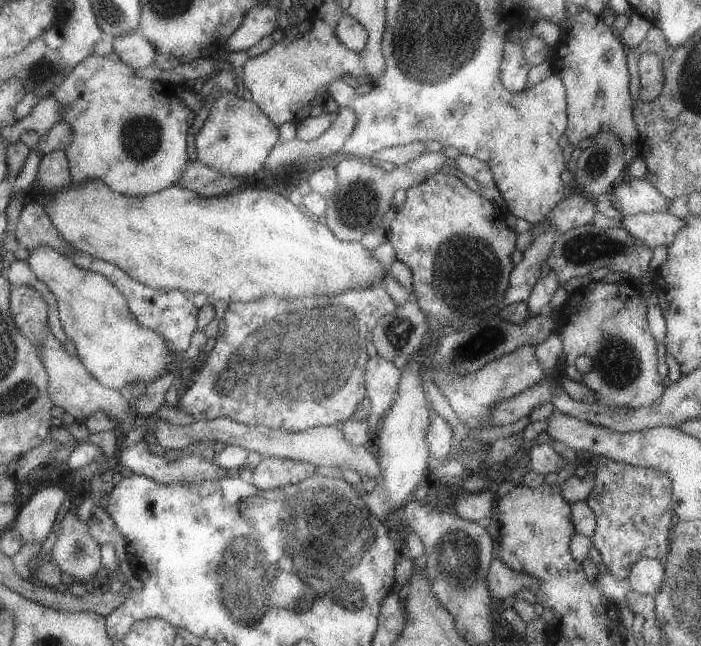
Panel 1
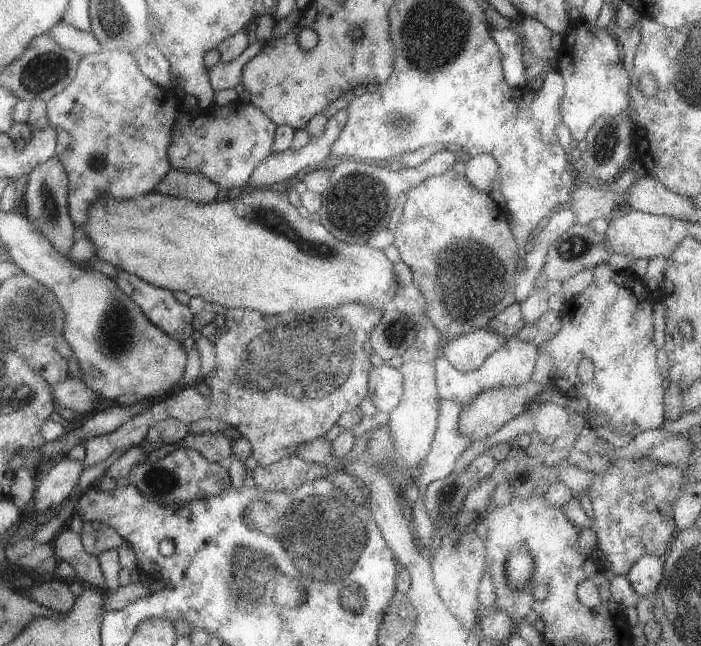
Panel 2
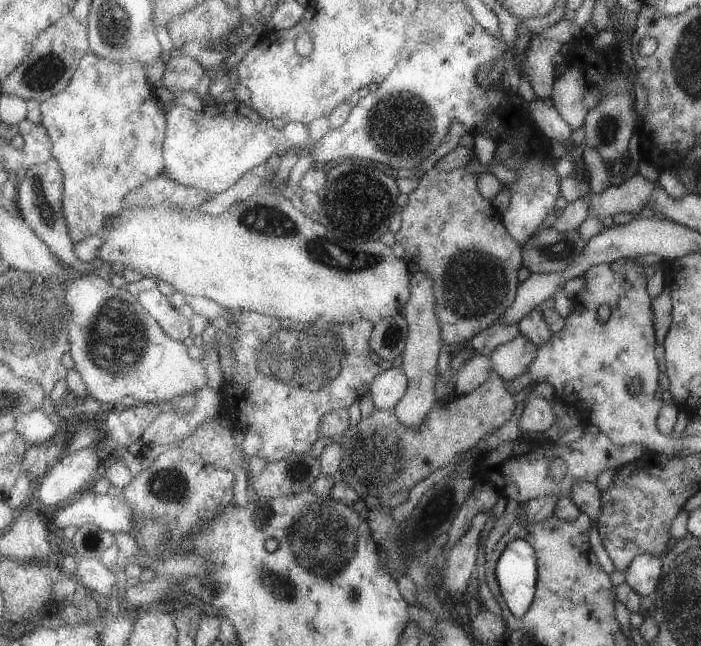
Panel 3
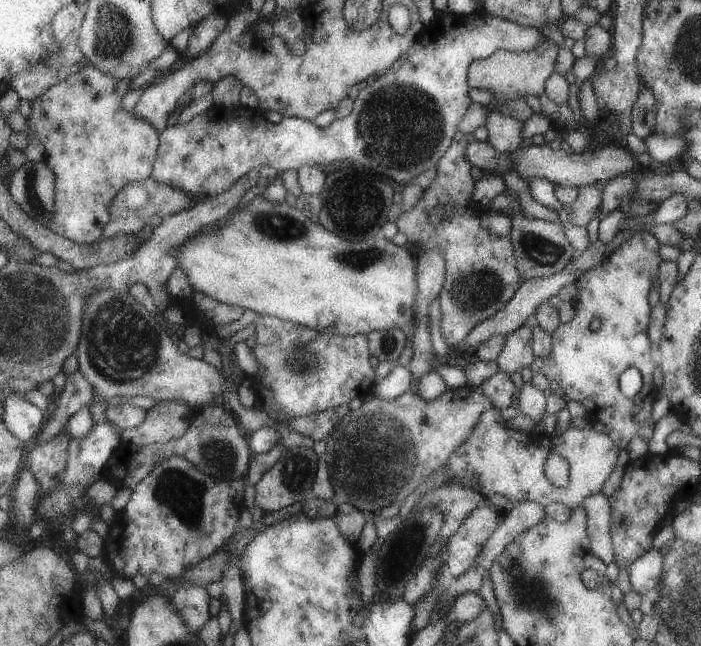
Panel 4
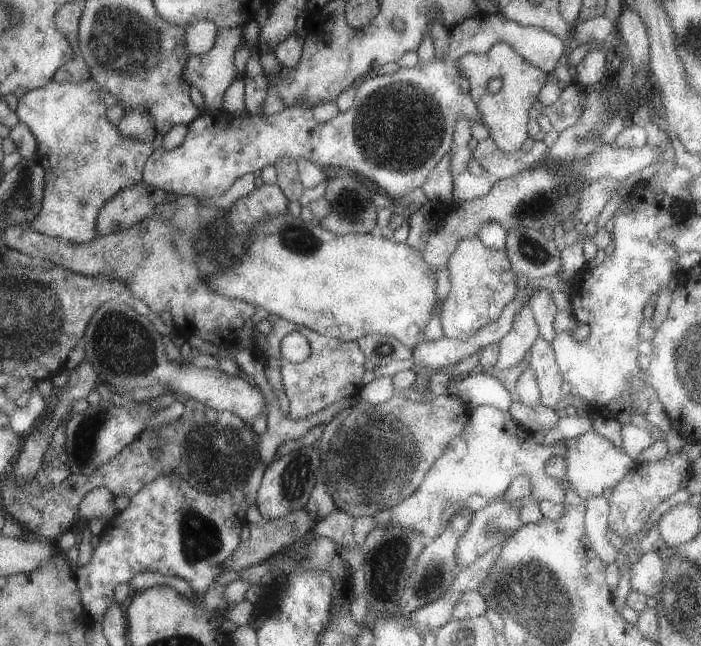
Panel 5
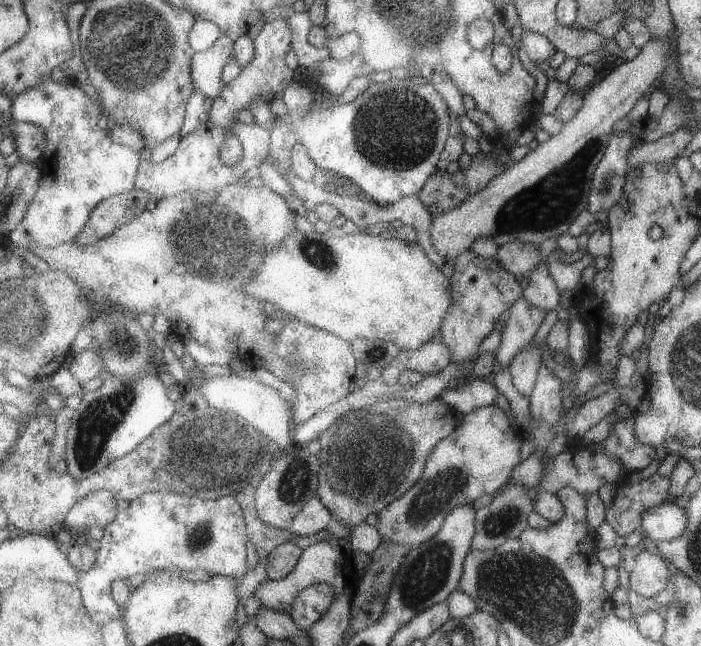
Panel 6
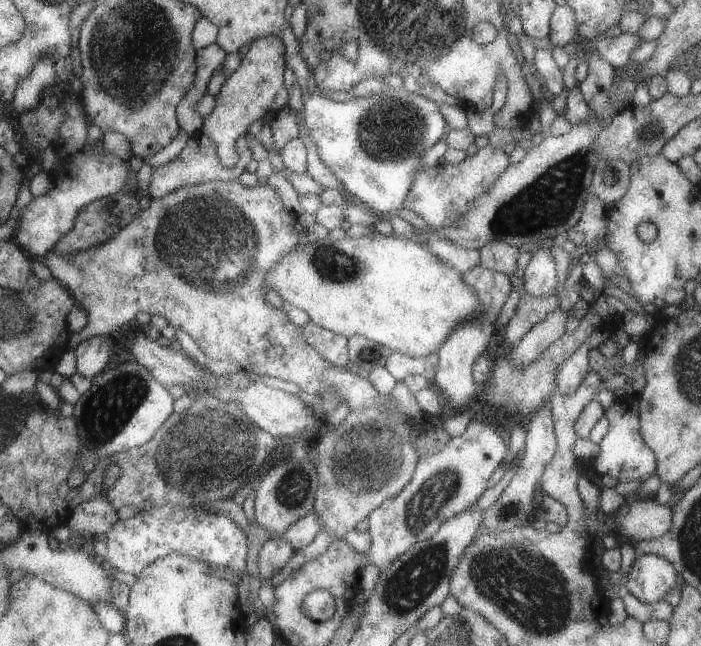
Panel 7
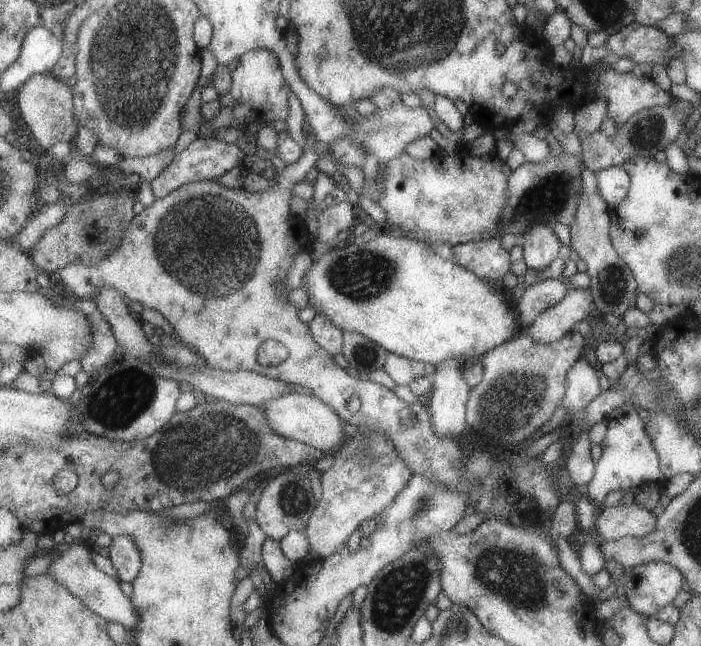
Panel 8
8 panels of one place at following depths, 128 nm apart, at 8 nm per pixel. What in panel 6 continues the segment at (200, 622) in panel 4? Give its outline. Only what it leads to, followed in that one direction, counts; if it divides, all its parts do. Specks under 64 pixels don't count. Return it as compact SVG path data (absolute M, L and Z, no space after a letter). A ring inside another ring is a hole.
M167 491L142 494L106 526L93 569L85 571L78 582L86 609L102 627L121 619L124 607L113 600L111 584L134 574L146 576L171 569L182 574L203 572L211 578L217 575L238 580L245 577L249 571L247 540L250 540L246 526L246 515L235 494L217 500Z

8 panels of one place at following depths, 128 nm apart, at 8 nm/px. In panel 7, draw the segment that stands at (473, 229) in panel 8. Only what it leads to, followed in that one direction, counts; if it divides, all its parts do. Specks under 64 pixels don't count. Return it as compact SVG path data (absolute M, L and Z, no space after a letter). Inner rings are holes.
M486 145L473 156L465 156L459 164L443 163L428 167L423 165L423 168L413 176L413 182L403 198L401 207L414 212L431 228L457 222L459 216L465 212L467 202L481 196L491 186L491 182L495 182L497 176L507 169L508 164L508 156L501 148Z

